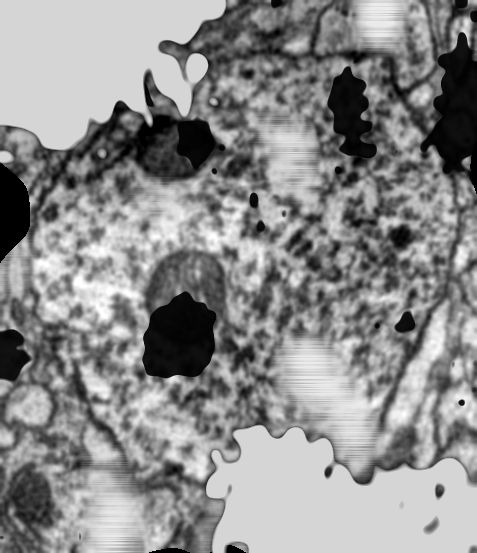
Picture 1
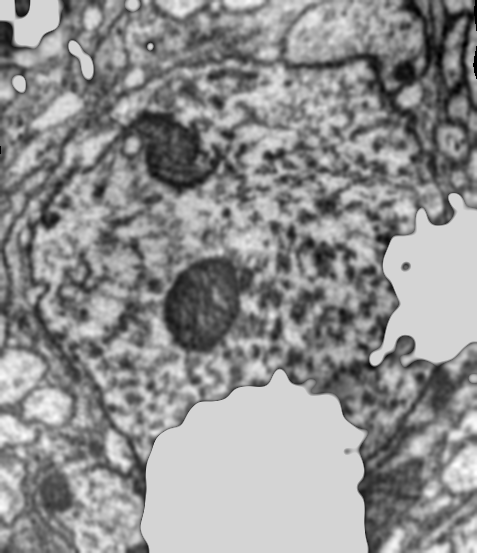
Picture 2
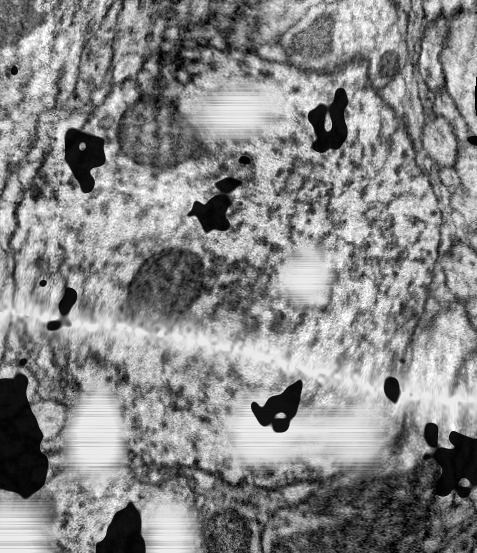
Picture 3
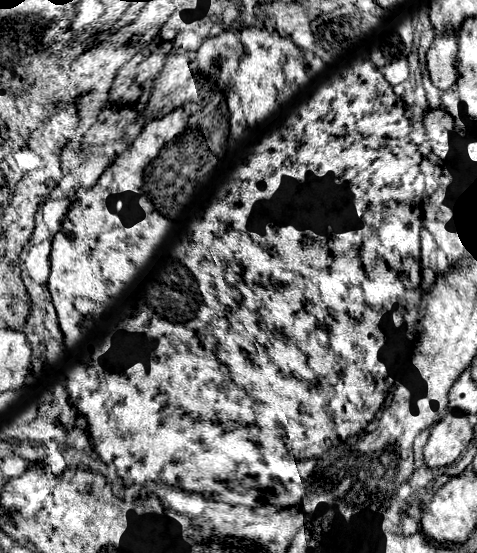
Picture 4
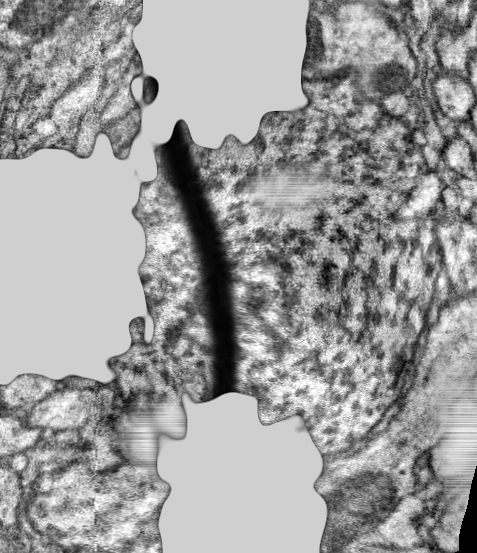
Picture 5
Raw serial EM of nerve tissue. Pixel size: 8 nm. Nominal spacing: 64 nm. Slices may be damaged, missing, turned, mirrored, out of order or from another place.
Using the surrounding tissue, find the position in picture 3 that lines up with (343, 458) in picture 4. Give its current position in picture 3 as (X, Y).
(346, 487)

